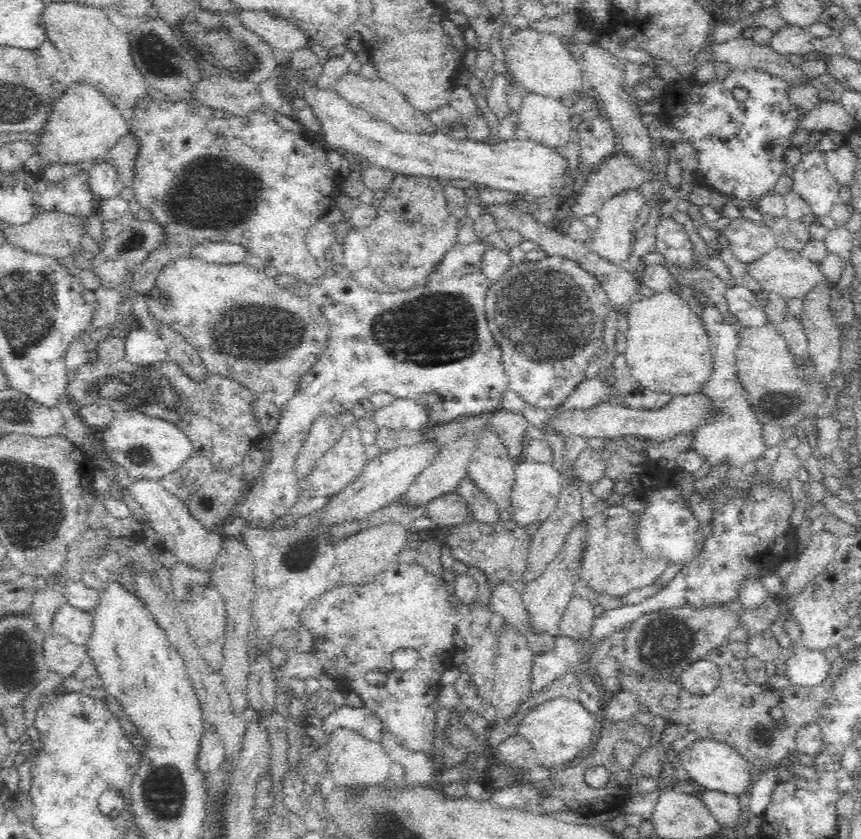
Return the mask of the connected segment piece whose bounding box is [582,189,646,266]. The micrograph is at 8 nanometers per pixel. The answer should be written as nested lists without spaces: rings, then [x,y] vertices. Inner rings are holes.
[[[638,189],[628,190],[608,202],[604,202],[597,214],[599,223],[596,225],[596,229],[591,230],[588,238],[582,240],[584,247],[587,247],[594,255],[604,257],[613,265],[623,264],[628,260],[627,257],[633,254],[636,233],[634,224],[636,224],[640,209],[645,203],[646,200]]]

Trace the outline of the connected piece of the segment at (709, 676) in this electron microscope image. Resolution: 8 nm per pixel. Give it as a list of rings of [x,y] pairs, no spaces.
[[[705,657],[690,664],[677,679],[680,689],[692,695],[707,695],[720,684],[720,668],[709,657]]]

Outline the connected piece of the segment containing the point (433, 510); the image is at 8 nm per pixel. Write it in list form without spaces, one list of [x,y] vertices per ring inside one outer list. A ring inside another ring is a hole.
[[[454,492],[433,498],[424,508],[434,527],[460,525],[472,520],[466,502]]]

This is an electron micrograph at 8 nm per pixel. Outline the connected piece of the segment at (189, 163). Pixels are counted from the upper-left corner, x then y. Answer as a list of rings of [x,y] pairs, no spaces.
[[[149,97],[146,98],[144,103],[140,102],[133,115],[133,124],[129,126],[129,131],[130,134],[136,136],[142,142],[141,152],[139,158],[136,160],[135,178],[131,186],[135,194],[134,199],[138,202],[141,210],[147,210],[150,213],[152,221],[163,227],[161,233],[164,240],[150,256],[146,257],[146,260],[142,264],[136,266],[133,270],[129,291],[134,290],[141,295],[148,294],[153,289],[158,274],[162,272],[162,269],[176,263],[179,259],[192,256],[192,250],[207,241],[238,244],[248,251],[251,261],[275,268],[278,274],[290,274],[298,282],[306,281],[320,284],[320,279],[324,278],[326,270],[322,270],[318,266],[318,262],[316,262],[317,258],[309,252],[306,243],[306,234],[310,226],[320,220],[320,216],[328,214],[329,208],[335,204],[334,200],[339,196],[343,183],[336,174],[332,173],[327,151],[314,146],[314,144],[310,144],[300,134],[284,130],[284,127],[277,124],[270,117],[268,111],[260,112],[256,110],[250,116],[236,117],[223,109],[214,109],[205,104],[190,101],[171,102],[163,97],[152,99]]]

